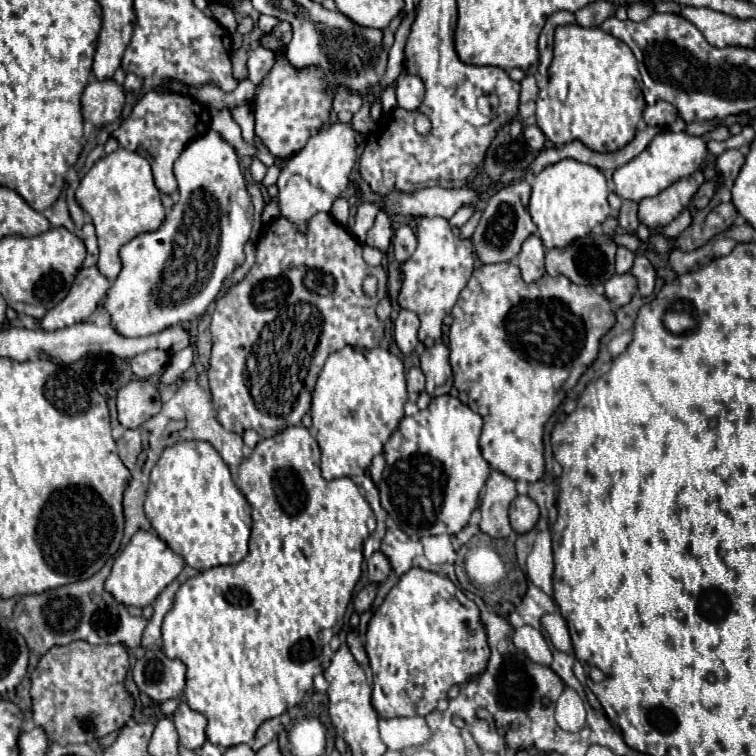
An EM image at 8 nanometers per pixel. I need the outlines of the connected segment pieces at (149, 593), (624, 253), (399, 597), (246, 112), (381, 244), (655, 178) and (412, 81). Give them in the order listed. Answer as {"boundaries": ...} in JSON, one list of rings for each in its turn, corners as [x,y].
{"boundaries":[[[[140,530],[116,558],[112,574],[106,580],[106,590],[124,606],[144,608],[158,598],[158,594],[182,572],[182,568],[184,560],[176,552],[172,552],[166,542],[162,542],[154,532]]],[[[618,248],[618,252],[616,252],[616,272],[618,274],[626,274],[626,272],[630,272],[630,268],[632,268],[632,262],[634,262],[634,252],[630,252],[628,248]]],[[[412,568],[386,594],[382,606],[368,622],[366,654],[370,658],[370,668],[374,674],[372,704],[382,718],[396,718],[426,716],[428,712],[432,712],[436,708],[436,702],[440,698],[446,698],[452,686],[460,686],[484,672],[490,648],[476,604],[468,600],[448,576],[434,574],[422,568]]],[[[250,106],[234,108],[232,110],[232,118],[242,128],[242,138],[248,144],[252,144],[252,138],[254,138],[254,116],[252,116],[252,108]]],[[[380,210],[378,216],[376,216],[376,222],[372,226],[372,230],[368,232],[366,244],[372,246],[372,248],[378,248],[382,252],[386,252],[388,246],[390,246],[390,238],[392,238],[392,222],[390,222],[390,216]]],[[[688,132],[658,134],[652,138],[652,142],[648,144],[648,148],[642,154],[638,154],[634,160],[630,160],[628,164],[620,166],[614,172],[616,194],[620,198],[634,200],[634,202],[640,202],[642,198],[656,196],[658,192],[662,192],[676,180],[690,176],[692,172],[696,172],[696,168],[702,168],[704,166],[702,160],[706,156],[708,156],[708,148],[700,136],[690,136]]],[[[402,70],[396,80],[396,100],[404,110],[418,110],[424,100],[424,82],[418,76]]]]}

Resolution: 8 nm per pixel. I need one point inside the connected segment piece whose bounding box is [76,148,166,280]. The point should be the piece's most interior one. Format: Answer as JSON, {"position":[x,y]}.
{"position":[119,194]}

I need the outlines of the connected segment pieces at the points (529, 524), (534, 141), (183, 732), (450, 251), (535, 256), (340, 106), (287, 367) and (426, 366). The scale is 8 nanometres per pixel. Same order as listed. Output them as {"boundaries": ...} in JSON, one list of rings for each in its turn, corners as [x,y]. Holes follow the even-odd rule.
{"boundaries":[[[[518,496],[512,504],[510,504],[510,524],[514,528],[516,534],[526,534],[530,532],[536,522],[540,518],[538,506],[532,498],[528,496]]],[[[528,126],[524,130],[524,138],[526,138],[530,148],[534,148],[534,150],[542,150],[544,148],[544,140],[546,138],[544,138],[544,134],[542,134],[542,130],[538,126]]],[[[186,702],[178,706],[172,720],[176,724],[176,732],[182,746],[196,750],[206,742],[206,718],[200,712],[192,710]]],[[[420,218],[416,236],[418,236],[416,252],[408,260],[404,260],[400,264],[404,280],[402,280],[402,288],[400,288],[400,294],[398,294],[398,306],[418,314],[418,318],[422,322],[422,326],[418,330],[418,338],[422,342],[426,342],[426,340],[440,338],[440,334],[442,334],[442,318],[446,314],[450,314],[450,310],[454,308],[462,288],[466,286],[468,278],[472,276],[472,270],[474,270],[474,248],[472,248],[472,244],[468,240],[462,240],[462,238],[454,236],[452,226],[450,226],[450,222],[446,218]]],[[[534,234],[530,236],[518,254],[518,266],[522,270],[522,278],[530,284],[536,282],[540,276],[544,276],[544,244],[542,240]]],[[[339,86],[335,93],[332,109],[337,114],[339,121],[351,120],[353,113],[359,111],[363,104],[360,96],[350,95],[344,86]]],[[[326,212],[308,220],[308,232],[296,232],[284,216],[264,224],[256,242],[256,264],[240,284],[228,288],[216,300],[216,310],[212,314],[208,386],[216,406],[216,420],[238,434],[252,428],[260,438],[274,436],[288,426],[300,424],[302,416],[310,410],[312,390],[328,354],[344,346],[378,346],[384,324],[374,310],[386,296],[386,280],[386,270],[382,266],[368,266],[362,258],[362,244]],[[370,274],[378,278],[378,294],[374,298],[362,292],[362,282]]],[[[442,342],[434,344],[432,348],[426,348],[420,356],[420,368],[426,376],[426,392],[432,398],[448,394],[452,388],[452,368],[448,356],[448,346]]]]}

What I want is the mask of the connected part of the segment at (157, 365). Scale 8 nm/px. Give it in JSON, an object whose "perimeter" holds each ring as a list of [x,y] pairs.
{"perimeter":[[[148,350],[148,352],[142,352],[142,354],[136,354],[132,360],[130,360],[130,366],[134,370],[134,374],[142,380],[154,376],[156,372],[160,372],[168,362],[168,352],[164,350]]]}

